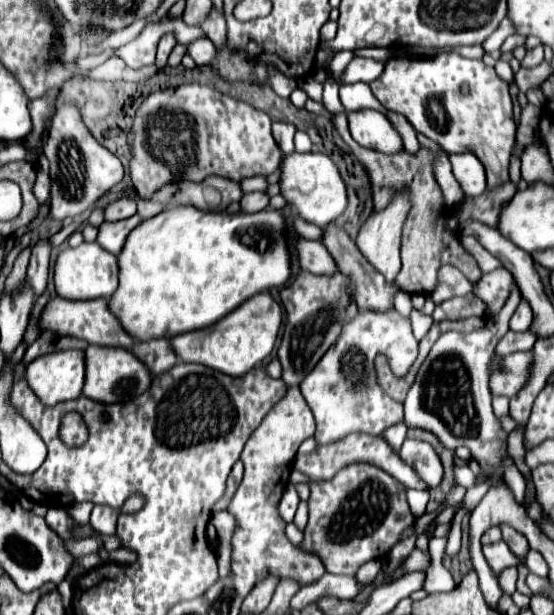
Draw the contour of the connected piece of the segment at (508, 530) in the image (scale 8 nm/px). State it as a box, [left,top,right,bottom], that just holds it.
[500,523,530,557]

